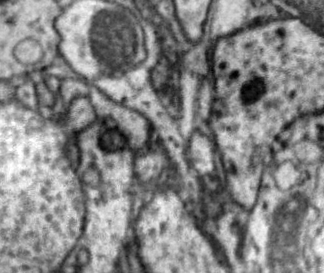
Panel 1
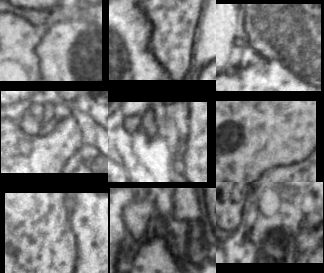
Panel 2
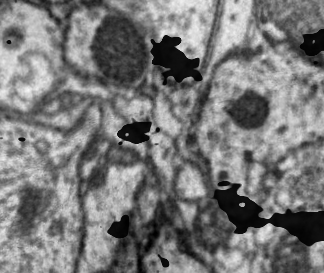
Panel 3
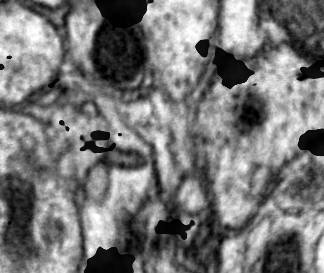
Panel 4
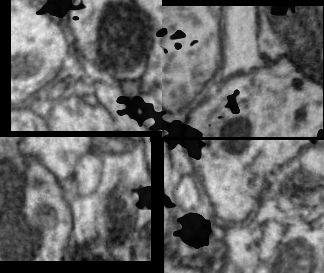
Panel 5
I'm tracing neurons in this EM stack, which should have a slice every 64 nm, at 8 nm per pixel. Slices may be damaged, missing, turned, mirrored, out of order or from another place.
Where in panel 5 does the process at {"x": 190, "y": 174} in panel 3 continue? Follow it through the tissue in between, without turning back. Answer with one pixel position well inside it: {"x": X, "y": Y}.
{"x": 188, "y": 196}

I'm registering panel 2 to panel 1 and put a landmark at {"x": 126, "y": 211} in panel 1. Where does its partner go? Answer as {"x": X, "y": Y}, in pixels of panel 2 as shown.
{"x": 114, "y": 252}

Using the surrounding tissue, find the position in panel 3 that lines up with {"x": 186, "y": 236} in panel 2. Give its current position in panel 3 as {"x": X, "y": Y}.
{"x": 196, "y": 213}

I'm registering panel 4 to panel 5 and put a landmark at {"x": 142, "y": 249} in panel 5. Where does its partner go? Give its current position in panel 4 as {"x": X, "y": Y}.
{"x": 154, "y": 266}

